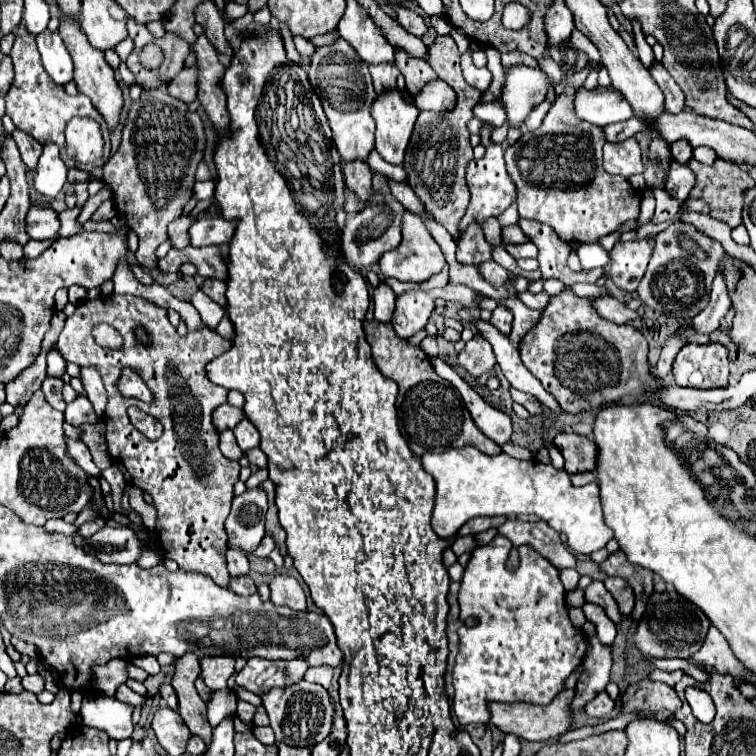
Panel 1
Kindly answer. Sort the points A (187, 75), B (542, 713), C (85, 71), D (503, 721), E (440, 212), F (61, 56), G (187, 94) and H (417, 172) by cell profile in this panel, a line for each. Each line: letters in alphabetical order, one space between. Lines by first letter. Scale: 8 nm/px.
A G
B D
C
E H
F

